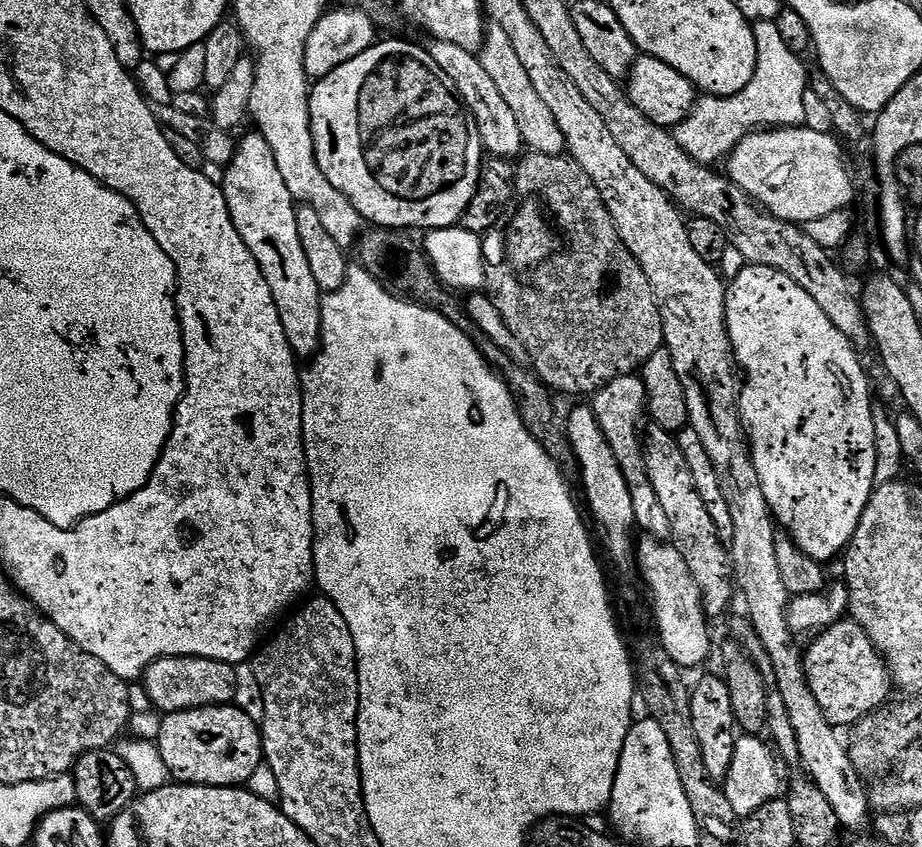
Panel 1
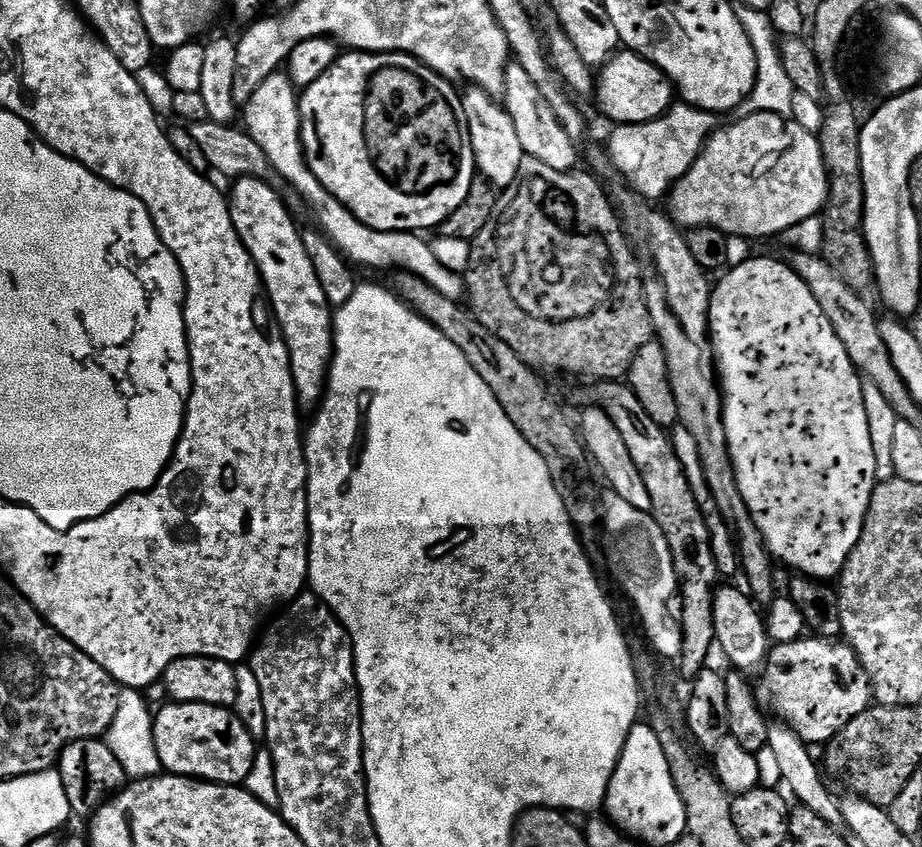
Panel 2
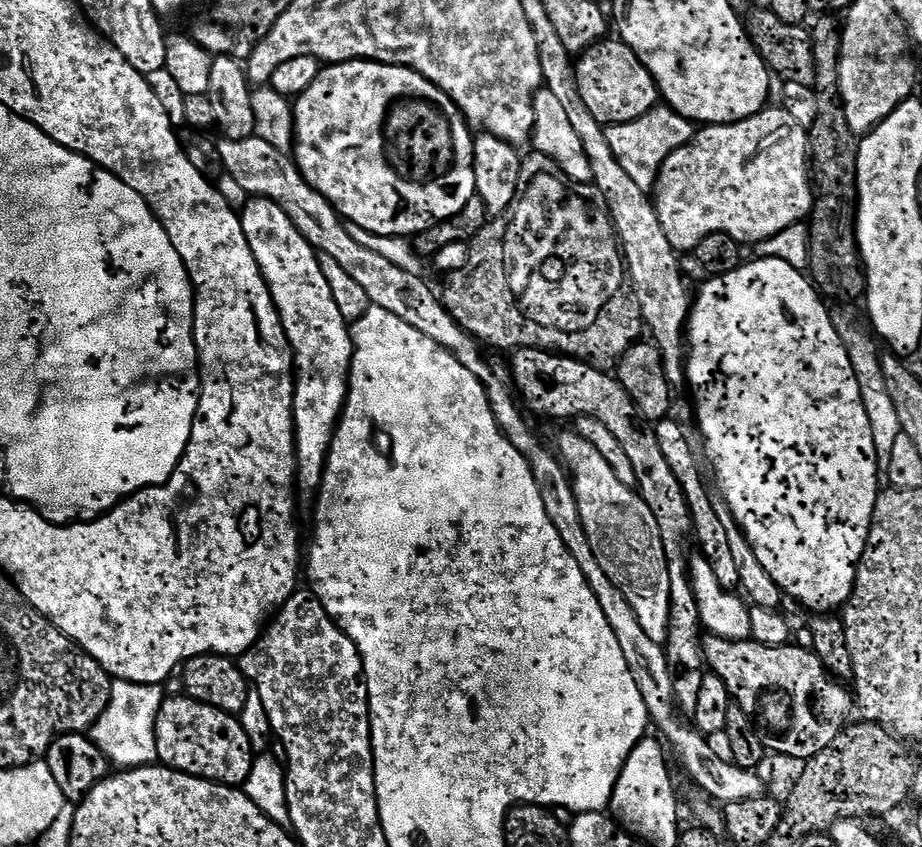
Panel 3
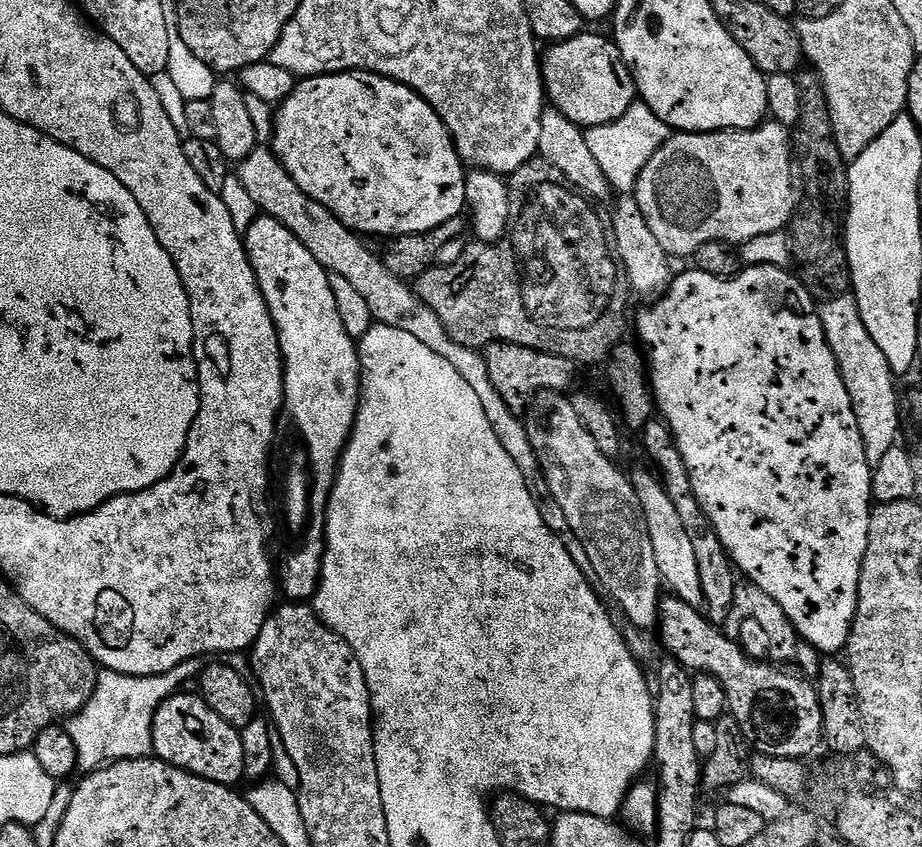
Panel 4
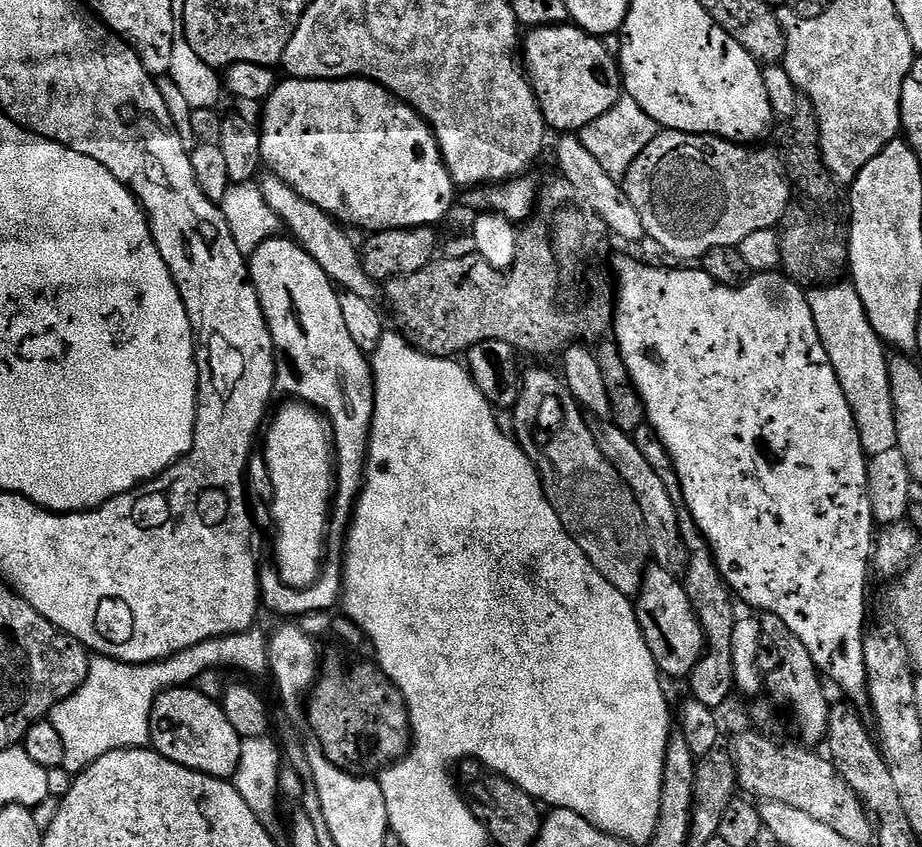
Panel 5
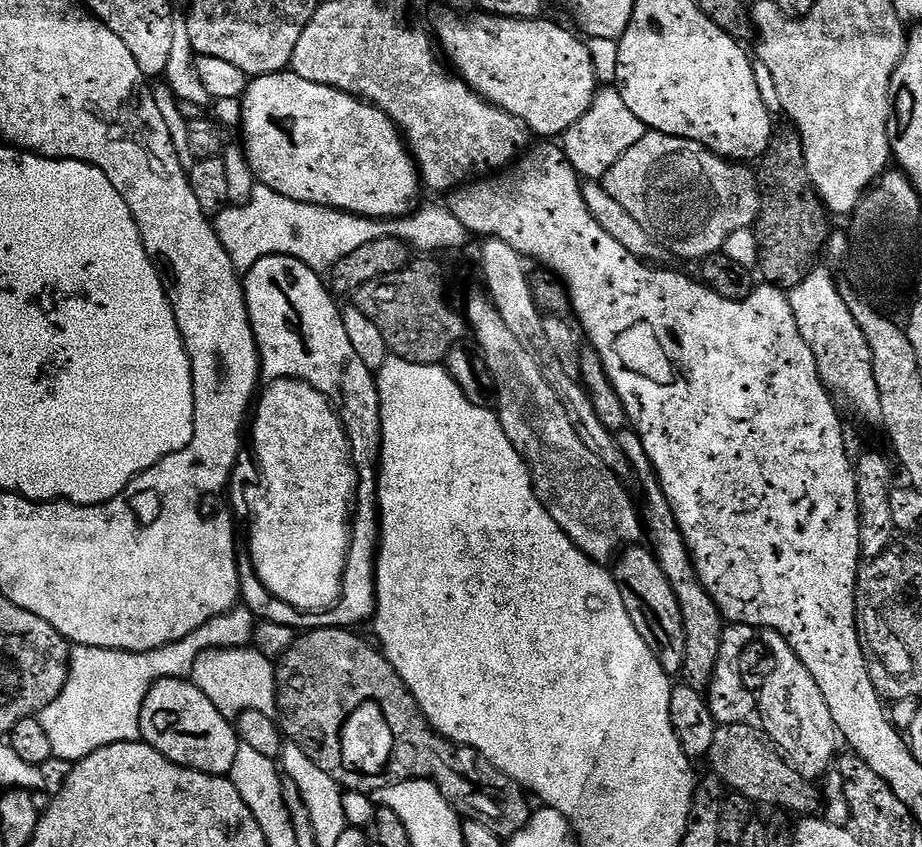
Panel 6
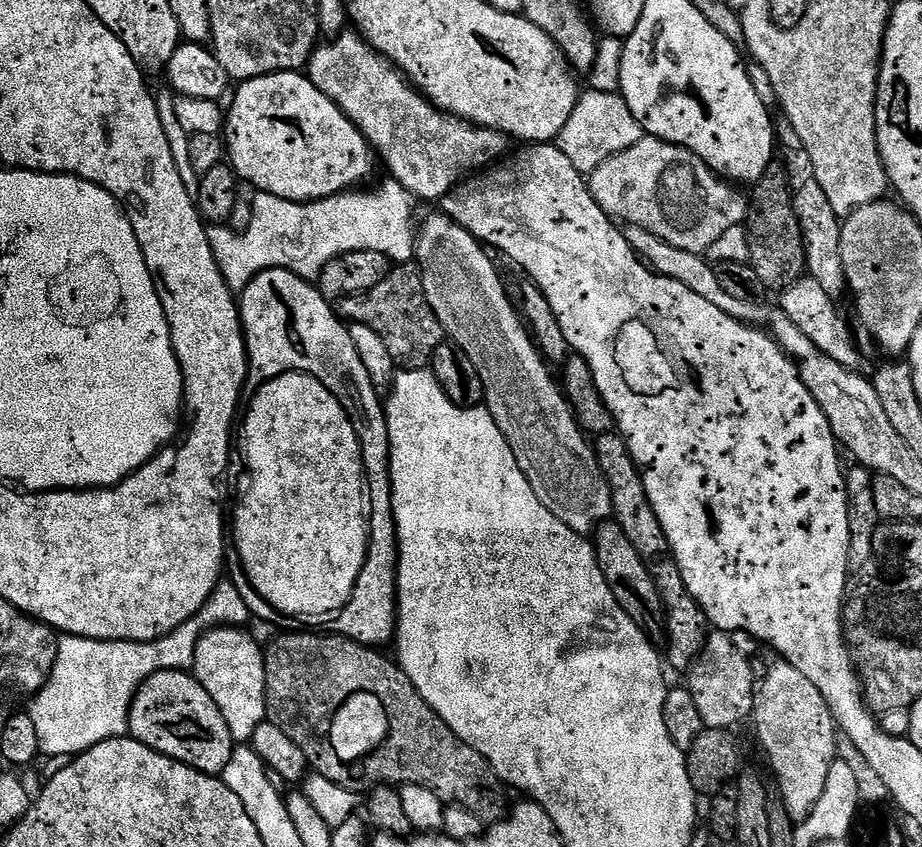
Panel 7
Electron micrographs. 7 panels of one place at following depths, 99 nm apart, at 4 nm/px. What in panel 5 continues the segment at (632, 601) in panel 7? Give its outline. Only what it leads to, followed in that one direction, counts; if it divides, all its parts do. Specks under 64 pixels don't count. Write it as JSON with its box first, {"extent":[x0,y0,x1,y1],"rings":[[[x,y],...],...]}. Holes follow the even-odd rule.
{"extent":[634,566,706,677],"rings":[[[659,566],[649,567],[644,584],[640,587],[640,595],[635,597],[634,607],[646,646],[650,654],[654,654],[654,662],[660,667],[661,673],[665,677],[691,677],[696,671],[696,663],[705,654],[706,641],[704,627],[700,625],[688,592],[677,573],[667,572]]]}

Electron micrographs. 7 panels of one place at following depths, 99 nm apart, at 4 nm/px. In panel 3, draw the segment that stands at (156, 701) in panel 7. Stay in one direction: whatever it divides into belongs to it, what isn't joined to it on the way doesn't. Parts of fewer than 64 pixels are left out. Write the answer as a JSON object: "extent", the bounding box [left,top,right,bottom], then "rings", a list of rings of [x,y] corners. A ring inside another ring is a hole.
{"extent":[156,694,254,786],"rings":[[[179,694],[165,699],[156,719],[156,745],[161,765],[177,768],[203,780],[215,780],[229,786],[243,785],[250,774],[254,753],[246,730],[242,730],[239,719],[214,706],[206,706],[197,700],[189,700]]]}

